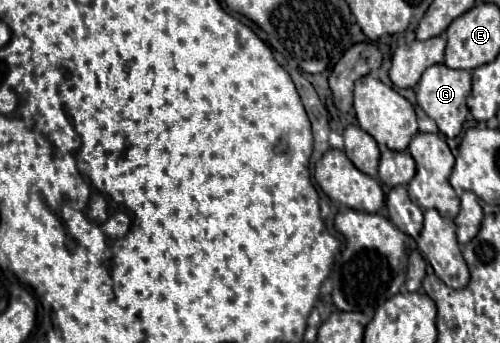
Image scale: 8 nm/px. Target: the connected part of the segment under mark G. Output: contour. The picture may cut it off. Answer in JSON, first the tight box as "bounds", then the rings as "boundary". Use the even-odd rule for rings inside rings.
{"bounds":[416,63,470,137],"boundary":[[[444,63],[432,65],[424,71],[422,79],[418,81],[418,91],[416,91],[416,99],[418,105],[424,109],[424,113],[436,121],[438,129],[446,135],[446,137],[456,137],[462,131],[462,123],[466,119],[468,113],[468,105],[466,105],[466,97],[470,93],[470,73],[468,71],[458,71],[458,69],[450,69]]]}

